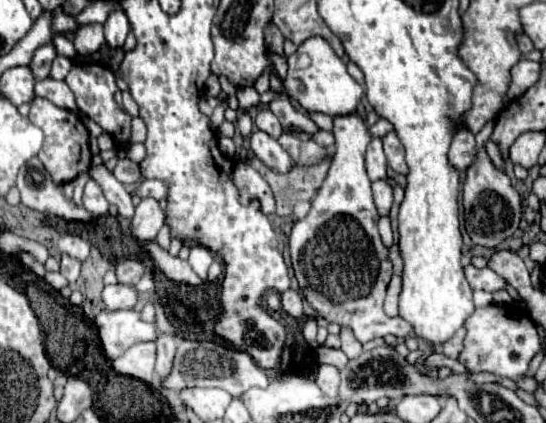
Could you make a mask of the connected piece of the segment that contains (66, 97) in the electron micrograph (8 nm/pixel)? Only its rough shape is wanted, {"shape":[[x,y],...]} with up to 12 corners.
{"shape":[[53,78],[35,84],[35,96],[77,112],[73,92]]}

